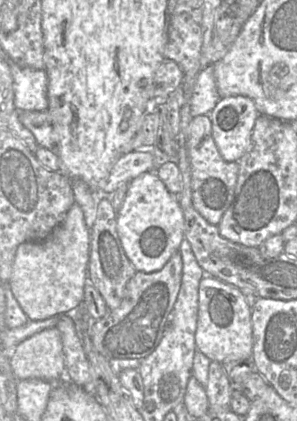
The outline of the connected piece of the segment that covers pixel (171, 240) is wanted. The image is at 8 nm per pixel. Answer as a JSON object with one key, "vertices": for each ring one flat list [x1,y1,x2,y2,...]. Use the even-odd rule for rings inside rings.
{"vertices":[[146,172,129,182,117,212,116,230,122,248,136,271,159,271,179,250,184,239,183,212,156,173]]}

